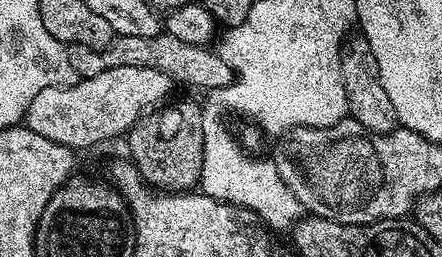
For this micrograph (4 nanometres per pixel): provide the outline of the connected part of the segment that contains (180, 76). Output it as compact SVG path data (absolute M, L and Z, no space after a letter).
M167 34L150 38L116 36L105 48L74 44L68 48L68 61L70 66L74 66L76 75L80 78L102 74L102 70L114 70L114 66L146 66L150 70L160 70L177 85L193 84L196 88L219 90L234 83L233 70L221 58L219 51L203 44L182 42Z

